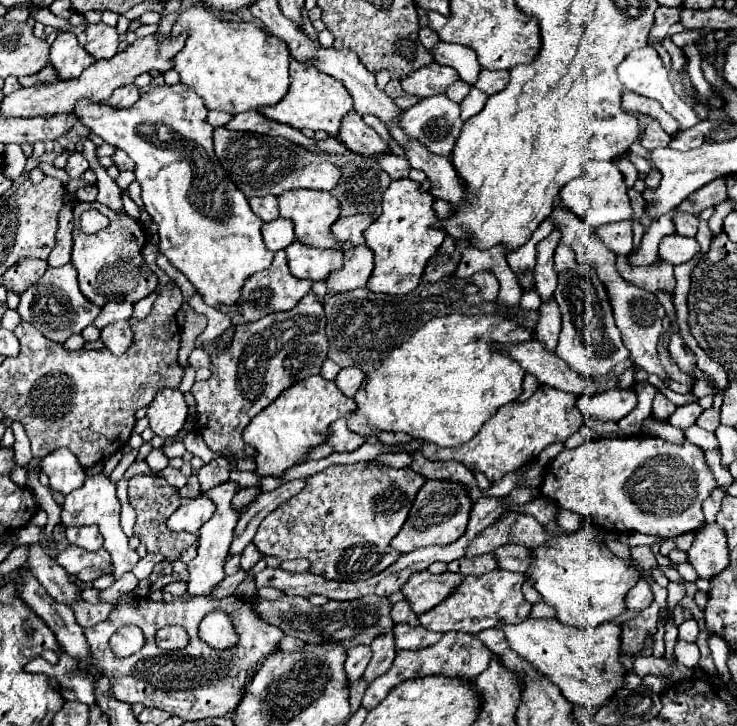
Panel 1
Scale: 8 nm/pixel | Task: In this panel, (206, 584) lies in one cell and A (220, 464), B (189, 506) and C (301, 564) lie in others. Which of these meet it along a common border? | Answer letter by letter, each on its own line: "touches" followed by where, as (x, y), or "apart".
A: touches (216, 485)
B: touches (211, 515)
C: apart

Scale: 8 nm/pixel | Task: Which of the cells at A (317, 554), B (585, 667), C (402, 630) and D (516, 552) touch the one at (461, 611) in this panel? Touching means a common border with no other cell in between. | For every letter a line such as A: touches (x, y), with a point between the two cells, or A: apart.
A: apart
B: touches (511, 623)
C: touches (429, 629)
D: touches (513, 571)

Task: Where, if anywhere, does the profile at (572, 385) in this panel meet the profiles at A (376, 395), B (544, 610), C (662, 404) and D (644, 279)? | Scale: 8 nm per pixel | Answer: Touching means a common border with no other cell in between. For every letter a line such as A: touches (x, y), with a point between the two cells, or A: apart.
A: touches (512, 356)
B: apart
C: apart
D: apart

